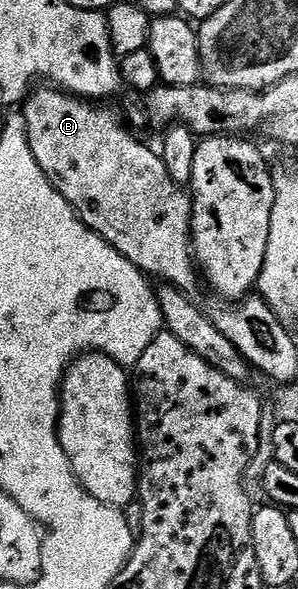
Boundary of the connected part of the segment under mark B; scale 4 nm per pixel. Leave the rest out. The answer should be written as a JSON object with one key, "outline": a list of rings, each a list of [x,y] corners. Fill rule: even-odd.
{"outline":[[[40,85],[23,100],[22,118],[24,128],[34,153],[34,161],[46,173],[48,180],[66,197],[66,201],[76,210],[81,221],[94,233],[101,235],[107,243],[126,261],[130,261],[139,271],[153,280],[164,279],[167,286],[177,287],[186,295],[195,296],[202,287],[202,279],[194,266],[192,253],[192,197],[181,184],[176,183],[166,173],[164,160],[155,150],[139,143],[124,128],[120,115],[112,105],[97,105],[95,102],[70,95],[51,85]]]}

